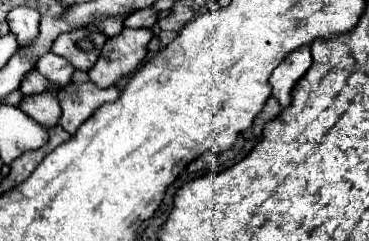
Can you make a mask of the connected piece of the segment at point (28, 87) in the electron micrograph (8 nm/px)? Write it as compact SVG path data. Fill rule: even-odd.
M33 69L33 73L25 75L25 81L21 81L21 91L25 95L37 95L37 93L45 93L49 91L51 83L47 77L43 77L37 69Z

